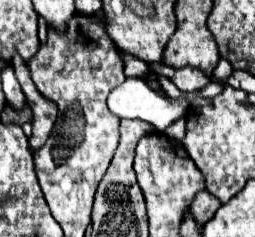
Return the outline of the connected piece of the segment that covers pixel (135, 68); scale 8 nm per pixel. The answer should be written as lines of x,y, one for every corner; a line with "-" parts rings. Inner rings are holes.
122,56
122,60
124,60
124,72
126,72
126,76
148,76
148,74
152,74
152,70
150,70
150,66
146,64
146,62
140,62
140,60
136,60
136,58
130,58
130,56

